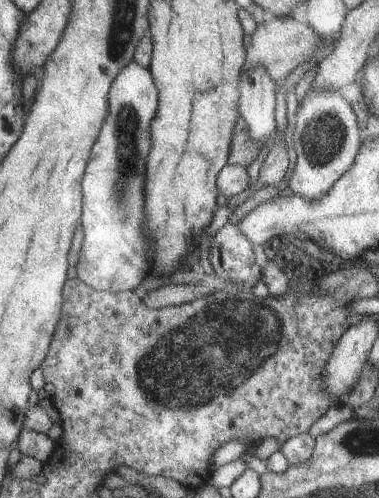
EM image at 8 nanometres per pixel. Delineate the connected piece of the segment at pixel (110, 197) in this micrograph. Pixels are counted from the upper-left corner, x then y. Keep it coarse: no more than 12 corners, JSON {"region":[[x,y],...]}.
{"region":[[131,60],[81,181],[76,278],[134,290],[141,233],[150,72]]}

